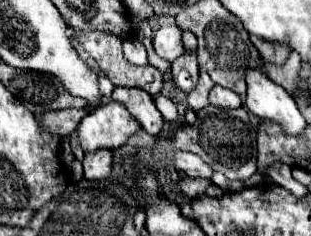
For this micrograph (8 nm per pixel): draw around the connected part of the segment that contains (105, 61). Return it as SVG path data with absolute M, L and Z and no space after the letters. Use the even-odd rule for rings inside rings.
M79 31L75 39L83 43L85 51L99 63L113 85L139 87L147 93L159 93L163 87L163 73L151 65L133 67L123 59L123 41L101 31Z

